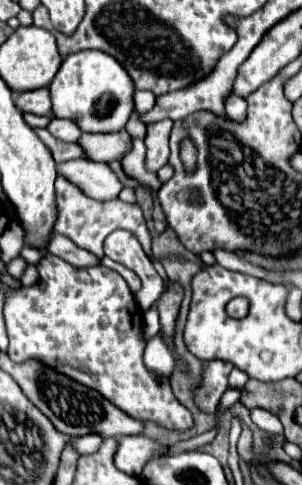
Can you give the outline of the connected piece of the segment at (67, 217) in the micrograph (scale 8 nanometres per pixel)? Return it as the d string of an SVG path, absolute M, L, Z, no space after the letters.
M57 177L57 209L59 209L59 217L57 217L57 229L55 231L69 237L77 247L87 249L87 251L95 253L97 257L103 257L103 239L115 229L127 229L139 239L147 257L151 257L149 231L147 231L143 213L135 203L125 203L119 199L95 201L95 199L87 197L81 189L77 189L73 183Z

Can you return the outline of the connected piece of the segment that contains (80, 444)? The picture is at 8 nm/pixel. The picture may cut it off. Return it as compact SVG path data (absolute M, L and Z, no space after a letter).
M83 435L83 437L73 437L71 439L73 447L83 455L83 453L93 453L97 451L97 447L101 445L101 437L99 435Z

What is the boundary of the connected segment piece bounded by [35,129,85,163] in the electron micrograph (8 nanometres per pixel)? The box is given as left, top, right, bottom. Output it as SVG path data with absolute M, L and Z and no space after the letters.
M37 129L35 133L47 145L47 149L51 151L55 163L63 163L63 161L69 161L69 159L85 157L85 153L81 151L81 147L77 147L77 143L61 143L59 139L53 139L53 135L49 135L47 129Z

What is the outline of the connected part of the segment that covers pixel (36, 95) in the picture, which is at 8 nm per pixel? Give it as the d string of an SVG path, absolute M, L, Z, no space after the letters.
M33 89L19 93L15 97L15 105L23 113L33 113L33 115L51 115L51 103L49 103L49 89Z

